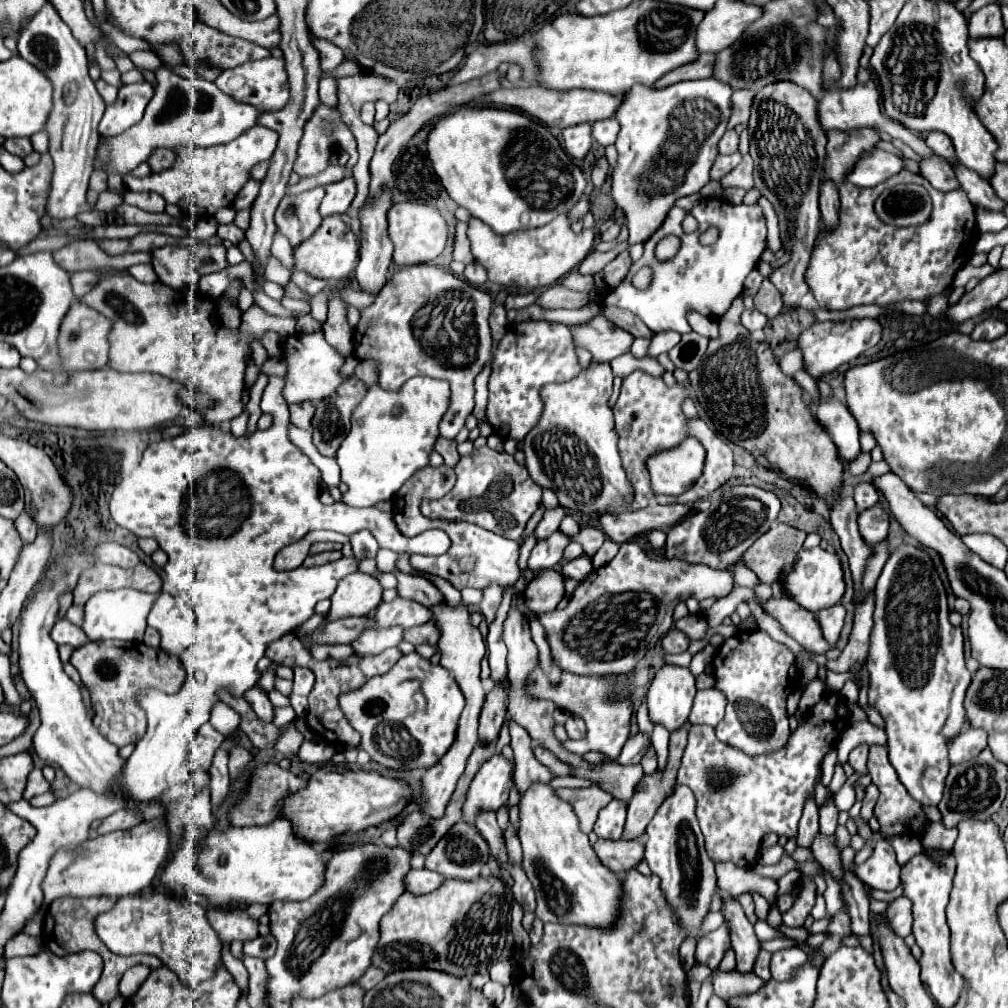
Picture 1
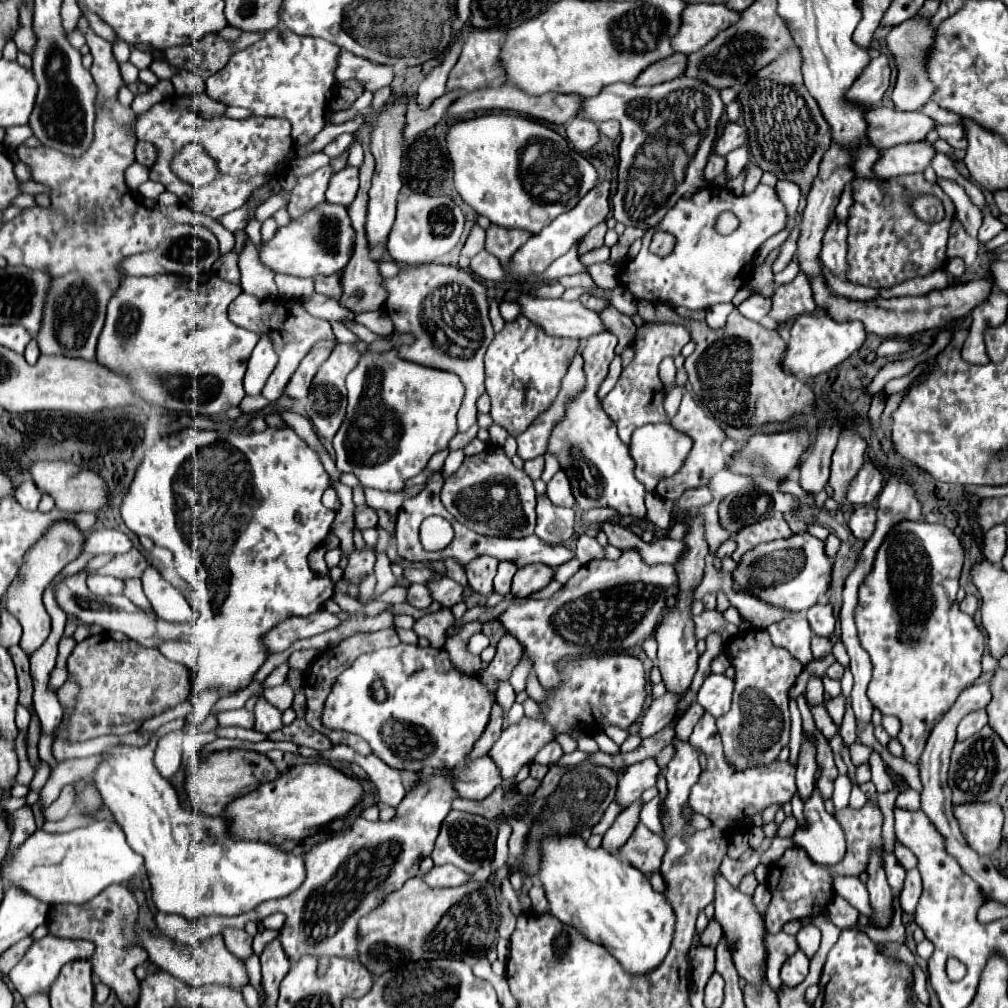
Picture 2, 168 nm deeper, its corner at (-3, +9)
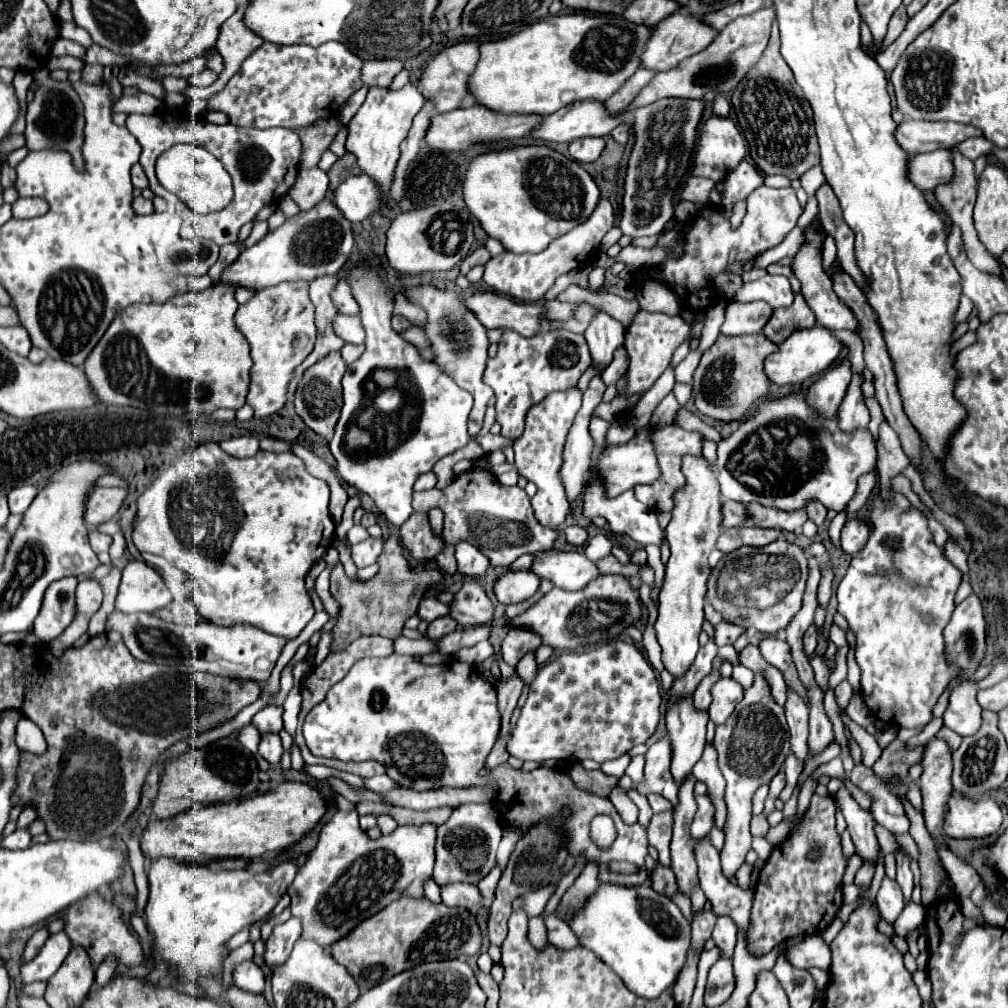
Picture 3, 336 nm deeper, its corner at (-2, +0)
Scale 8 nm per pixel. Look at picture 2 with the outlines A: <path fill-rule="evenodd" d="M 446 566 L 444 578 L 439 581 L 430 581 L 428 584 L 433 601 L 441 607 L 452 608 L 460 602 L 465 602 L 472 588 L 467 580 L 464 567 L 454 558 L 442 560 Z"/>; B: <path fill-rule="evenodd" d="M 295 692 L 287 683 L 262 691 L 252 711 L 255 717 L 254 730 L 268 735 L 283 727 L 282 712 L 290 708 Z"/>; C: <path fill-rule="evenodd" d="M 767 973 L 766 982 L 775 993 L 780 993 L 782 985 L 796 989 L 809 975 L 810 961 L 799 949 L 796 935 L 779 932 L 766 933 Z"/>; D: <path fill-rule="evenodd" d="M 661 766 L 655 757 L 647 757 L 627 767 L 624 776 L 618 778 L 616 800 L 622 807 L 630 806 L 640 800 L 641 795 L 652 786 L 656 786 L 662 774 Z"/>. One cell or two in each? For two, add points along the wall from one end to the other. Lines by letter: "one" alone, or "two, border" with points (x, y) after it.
A: two, border (444, 577), (447, 576), (454, 579), (467, 594)
B: two, border (261, 695), (271, 703), (281, 713)
C: two, border (799, 950), (781, 966), (779, 977), (782, 984)
D: one

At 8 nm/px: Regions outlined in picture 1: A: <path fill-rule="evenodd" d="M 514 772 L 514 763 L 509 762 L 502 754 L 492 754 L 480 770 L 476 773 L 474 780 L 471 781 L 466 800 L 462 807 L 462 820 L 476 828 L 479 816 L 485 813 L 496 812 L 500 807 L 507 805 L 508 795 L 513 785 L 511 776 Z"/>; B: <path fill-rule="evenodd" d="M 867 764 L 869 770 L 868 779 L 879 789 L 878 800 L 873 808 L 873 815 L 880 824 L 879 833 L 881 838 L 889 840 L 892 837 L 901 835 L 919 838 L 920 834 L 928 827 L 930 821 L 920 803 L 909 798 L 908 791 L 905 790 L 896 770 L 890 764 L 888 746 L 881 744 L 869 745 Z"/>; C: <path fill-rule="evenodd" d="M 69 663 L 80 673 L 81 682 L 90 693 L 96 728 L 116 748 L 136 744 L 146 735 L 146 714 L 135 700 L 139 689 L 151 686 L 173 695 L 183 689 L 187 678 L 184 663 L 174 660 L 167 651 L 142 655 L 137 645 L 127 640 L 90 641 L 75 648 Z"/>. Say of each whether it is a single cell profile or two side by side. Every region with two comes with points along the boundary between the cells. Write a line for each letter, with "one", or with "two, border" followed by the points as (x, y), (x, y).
A: one
B: one
C: one

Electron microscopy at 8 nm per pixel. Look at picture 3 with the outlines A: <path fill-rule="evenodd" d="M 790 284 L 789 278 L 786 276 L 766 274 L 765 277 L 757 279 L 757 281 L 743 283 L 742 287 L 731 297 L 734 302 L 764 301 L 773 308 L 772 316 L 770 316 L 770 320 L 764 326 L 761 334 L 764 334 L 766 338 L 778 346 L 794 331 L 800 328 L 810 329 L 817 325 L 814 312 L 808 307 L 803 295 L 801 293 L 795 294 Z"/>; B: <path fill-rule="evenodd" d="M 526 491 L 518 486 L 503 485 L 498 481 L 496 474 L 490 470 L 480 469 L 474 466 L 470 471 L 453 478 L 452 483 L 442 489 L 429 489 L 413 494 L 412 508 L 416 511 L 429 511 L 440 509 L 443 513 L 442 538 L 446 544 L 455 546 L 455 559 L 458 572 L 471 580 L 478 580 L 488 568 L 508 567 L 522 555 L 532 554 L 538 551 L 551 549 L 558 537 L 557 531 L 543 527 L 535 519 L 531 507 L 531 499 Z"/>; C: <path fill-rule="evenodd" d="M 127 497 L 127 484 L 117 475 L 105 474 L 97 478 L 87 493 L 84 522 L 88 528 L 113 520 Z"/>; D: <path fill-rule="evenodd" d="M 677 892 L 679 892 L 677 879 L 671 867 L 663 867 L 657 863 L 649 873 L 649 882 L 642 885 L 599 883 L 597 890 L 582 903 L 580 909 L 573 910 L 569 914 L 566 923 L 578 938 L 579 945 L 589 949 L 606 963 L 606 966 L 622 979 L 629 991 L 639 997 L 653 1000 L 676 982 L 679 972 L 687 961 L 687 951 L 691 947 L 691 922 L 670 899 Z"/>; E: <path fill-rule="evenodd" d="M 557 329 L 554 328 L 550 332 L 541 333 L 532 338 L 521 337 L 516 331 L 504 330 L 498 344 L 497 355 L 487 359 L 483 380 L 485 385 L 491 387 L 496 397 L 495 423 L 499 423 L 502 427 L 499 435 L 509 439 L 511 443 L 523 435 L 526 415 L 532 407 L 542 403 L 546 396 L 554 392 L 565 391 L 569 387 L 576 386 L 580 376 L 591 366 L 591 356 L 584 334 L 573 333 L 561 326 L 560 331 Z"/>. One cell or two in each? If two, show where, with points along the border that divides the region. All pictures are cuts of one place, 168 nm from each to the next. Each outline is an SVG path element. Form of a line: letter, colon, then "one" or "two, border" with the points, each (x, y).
A: two, border (794, 293), (793, 300), (789, 305), (773, 309)
B: two, border (456, 546), (462, 539), (465, 539), (472, 543), (491, 564)
C: two, border (95, 486), (121, 486), (126, 489)
D: two, border (649, 882), (657, 892), (669, 898)
E: one

